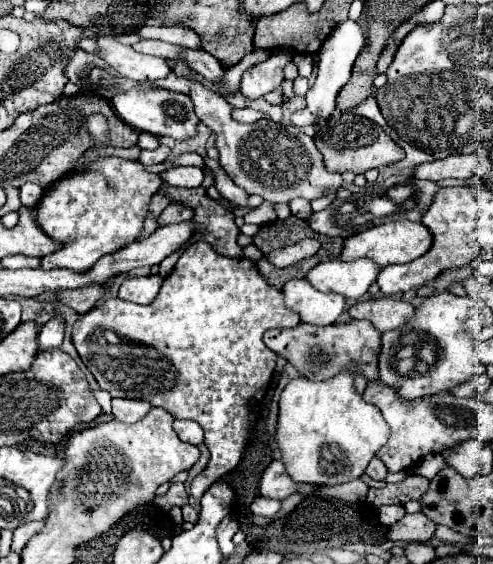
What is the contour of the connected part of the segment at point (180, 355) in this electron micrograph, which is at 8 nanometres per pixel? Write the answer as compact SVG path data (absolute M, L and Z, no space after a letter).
M197 242L181 254L149 306L109 298L101 306L79 316L73 324L73 344L99 386L113 398L147 400L151 406L165 408L175 418L191 418L201 424L211 458L205 470L195 476L189 490L200 504L203 492L219 480L219 476L229 474L241 464L251 442L259 404L263 402L275 370L275 354L263 344L263 334L269 328L295 328L297 324L297 312L285 306L281 290L269 286L261 278L255 262L249 258L219 256L207 242Z

